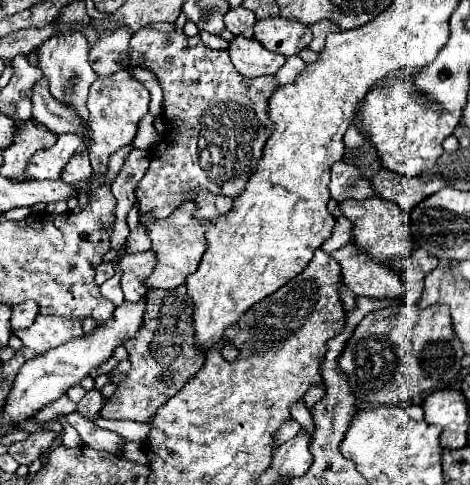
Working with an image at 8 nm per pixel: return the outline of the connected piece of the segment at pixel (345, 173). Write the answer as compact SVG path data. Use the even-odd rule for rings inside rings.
M345 160L333 164L329 192L337 202L348 199L365 200L375 195L371 180L359 170L359 166L353 166Z

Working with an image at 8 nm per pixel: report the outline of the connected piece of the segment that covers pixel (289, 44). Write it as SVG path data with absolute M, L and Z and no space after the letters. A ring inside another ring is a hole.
M275 16L269 20L257 20L253 26L255 40L259 40L267 50L279 52L283 56L299 54L311 42L311 30L295 20L285 20Z

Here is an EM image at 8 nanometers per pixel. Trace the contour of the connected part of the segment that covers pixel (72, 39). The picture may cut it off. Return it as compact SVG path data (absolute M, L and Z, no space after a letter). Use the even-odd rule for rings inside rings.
M73 30L71 34L53 34L47 42L41 44L41 48L37 48L37 54L39 54L39 66L43 70L43 76L49 80L49 92L57 100L73 106L79 112L79 116L83 120L87 120L89 118L89 112L87 112L87 106L85 106L87 104L87 92L89 92L89 86L93 84L93 80L97 78L97 74L93 72L89 58L87 58L89 40L77 30ZM69 82L75 82L73 94L65 94L65 86Z

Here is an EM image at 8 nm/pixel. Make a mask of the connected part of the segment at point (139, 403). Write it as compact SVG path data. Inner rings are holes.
M177 286L173 290L149 290L143 324L135 340L127 340L123 346L129 350L131 368L125 382L117 386L111 400L101 410L101 416L111 420L135 420L151 424L157 410L169 398L173 398L173 394L181 390L185 382L191 380L203 366L201 356L197 356L197 348L193 348L193 324L187 288Z

